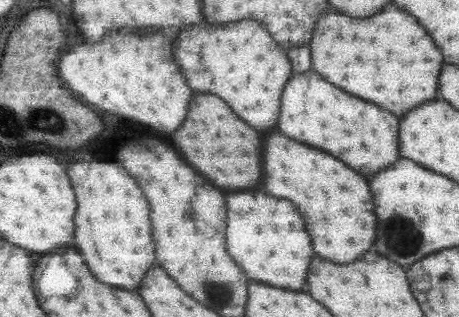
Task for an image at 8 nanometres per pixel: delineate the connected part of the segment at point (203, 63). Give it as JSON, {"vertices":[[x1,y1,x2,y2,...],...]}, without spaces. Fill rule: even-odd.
{"vertices":[[251,19,213,27,197,23,181,31,175,43,181,71,189,75,189,87,199,93,221,95,241,119,253,123,259,131,277,123,279,97,293,71,285,51,273,41,261,23]]}

